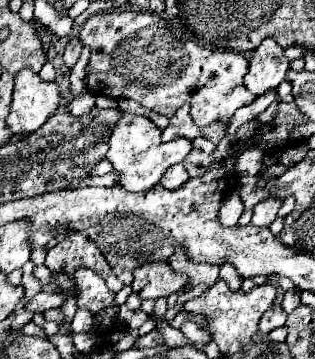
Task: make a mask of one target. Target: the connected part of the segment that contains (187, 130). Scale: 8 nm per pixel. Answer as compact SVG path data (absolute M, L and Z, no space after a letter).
M181 105L175 115L171 117L171 123L167 125L167 129L163 131L163 141L173 141L175 137L187 137L187 139L195 139L199 137L199 127L195 125L195 121L191 119L189 113L189 105Z

